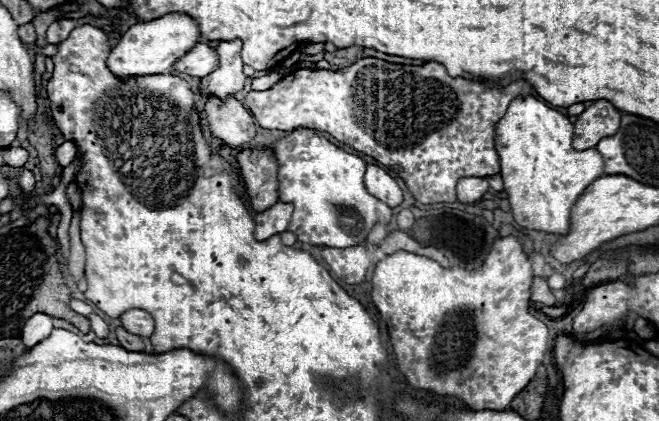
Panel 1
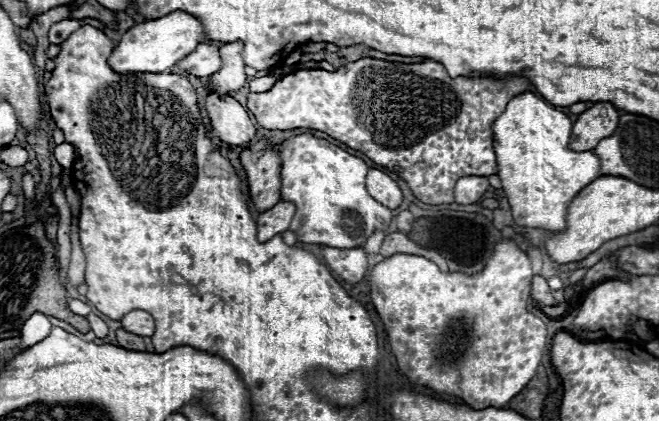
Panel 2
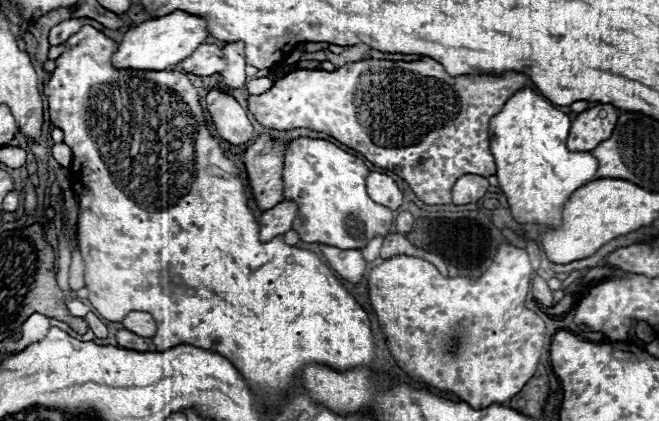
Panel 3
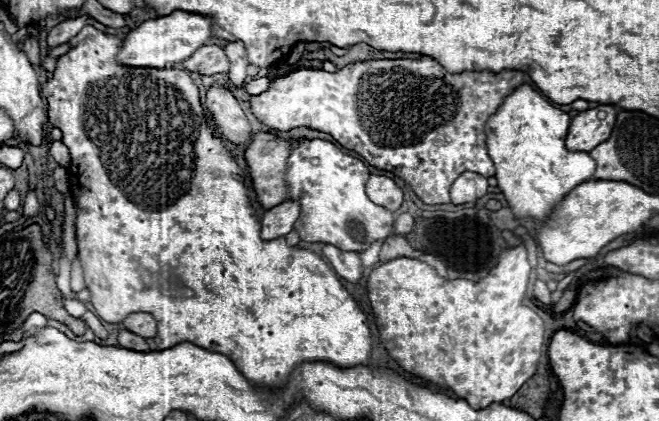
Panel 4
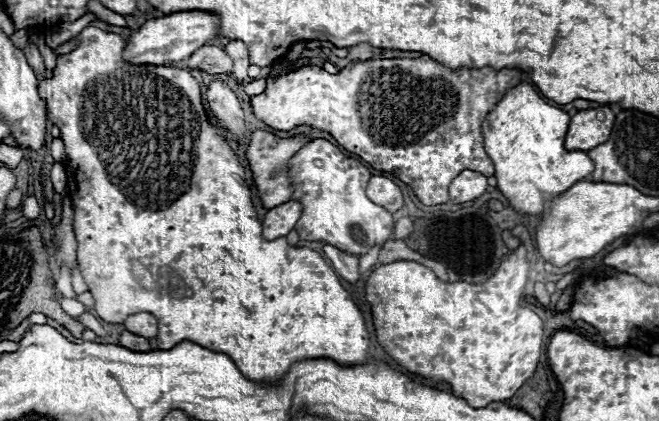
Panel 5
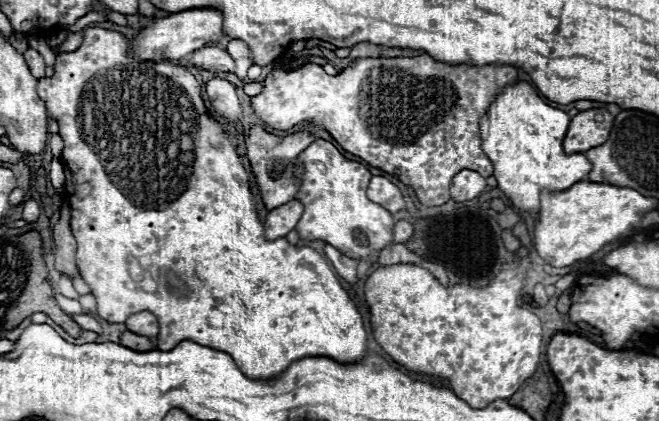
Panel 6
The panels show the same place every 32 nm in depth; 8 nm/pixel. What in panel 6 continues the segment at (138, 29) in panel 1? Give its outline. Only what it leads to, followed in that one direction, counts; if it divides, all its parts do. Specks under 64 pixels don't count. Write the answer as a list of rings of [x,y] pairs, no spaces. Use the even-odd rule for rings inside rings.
[[[194,8],[170,14],[156,22],[150,22],[138,36],[134,46],[134,54],[138,60],[180,60],[208,44],[218,42],[224,36],[222,32],[222,12],[216,8]]]

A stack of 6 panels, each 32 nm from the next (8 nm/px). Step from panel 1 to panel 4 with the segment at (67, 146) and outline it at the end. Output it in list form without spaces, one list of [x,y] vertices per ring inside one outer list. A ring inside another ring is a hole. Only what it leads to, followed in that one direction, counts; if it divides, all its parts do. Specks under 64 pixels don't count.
[[[60,140],[52,142],[52,146],[50,146],[50,154],[52,154],[52,158],[54,158],[58,164],[68,166],[68,148],[66,148]]]

